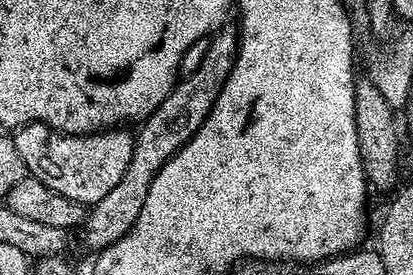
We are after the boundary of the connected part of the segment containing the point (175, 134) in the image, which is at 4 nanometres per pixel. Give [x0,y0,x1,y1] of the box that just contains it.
[84,25,239,249]

